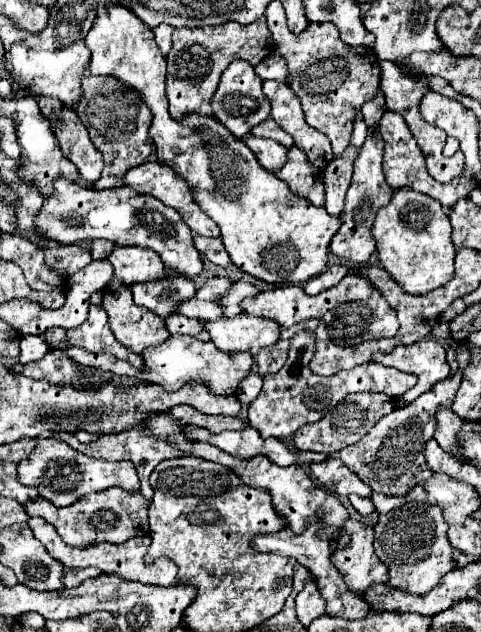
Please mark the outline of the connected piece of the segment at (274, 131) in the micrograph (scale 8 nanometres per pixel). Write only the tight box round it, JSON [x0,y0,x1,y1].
[251,117,293,147]

